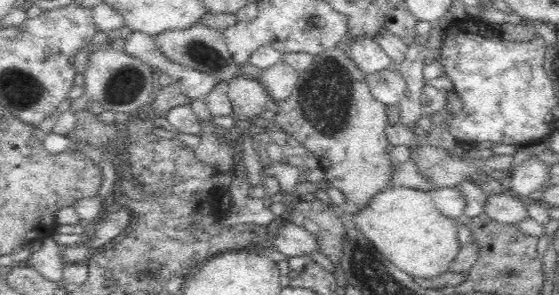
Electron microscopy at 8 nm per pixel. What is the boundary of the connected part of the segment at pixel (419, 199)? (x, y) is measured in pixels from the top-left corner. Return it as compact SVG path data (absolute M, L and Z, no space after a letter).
M393 186L376 193L371 201L360 210L350 208L357 229L378 249L397 269L413 279L435 279L450 271L451 262L460 250L457 238L458 227L454 220L445 217L435 208L430 192L407 186Z

